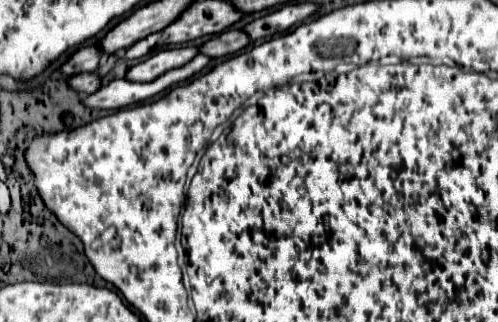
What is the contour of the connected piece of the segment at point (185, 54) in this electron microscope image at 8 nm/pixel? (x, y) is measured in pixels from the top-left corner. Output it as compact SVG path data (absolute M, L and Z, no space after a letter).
M183 46L183 48L171 48L161 50L153 54L151 58L139 62L127 72L127 80L133 82L151 82L159 78L163 72L169 72L171 68L179 68L179 64L185 64L187 60L193 60L199 54L199 48L195 46Z

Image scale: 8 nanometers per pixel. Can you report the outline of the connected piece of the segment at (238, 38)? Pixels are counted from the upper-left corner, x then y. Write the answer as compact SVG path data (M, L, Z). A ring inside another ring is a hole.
M227 30L217 36L213 36L209 42L201 46L201 54L207 54L211 58L221 58L227 54L235 54L251 44L251 38L243 30Z

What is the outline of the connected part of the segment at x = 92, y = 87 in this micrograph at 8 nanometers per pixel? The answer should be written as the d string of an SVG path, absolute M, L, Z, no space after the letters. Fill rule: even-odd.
M77 74L77 76L69 78L69 84L81 94L91 94L91 92L99 90L101 78L97 74Z

